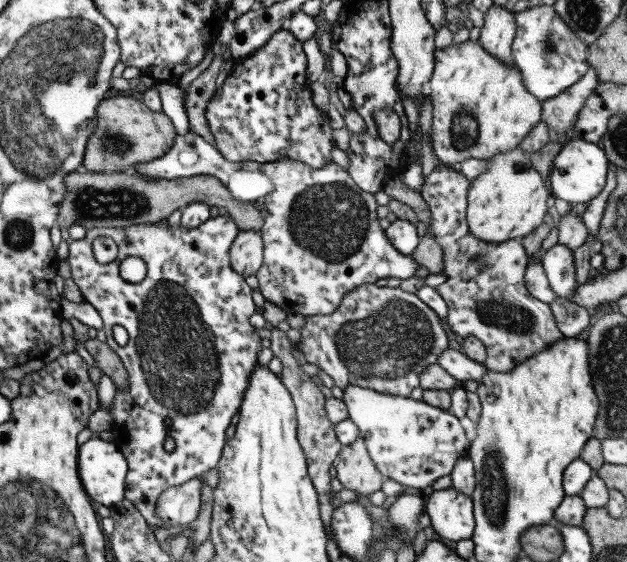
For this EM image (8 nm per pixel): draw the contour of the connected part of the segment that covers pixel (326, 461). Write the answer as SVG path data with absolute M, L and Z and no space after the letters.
M276 327L270 328L270 341L269 349L272 351L272 355L277 357L282 364L280 381L282 385L287 389L290 394L291 400L295 407L296 418L296 435L298 443L302 448L303 454L307 463L307 475L310 478L314 490L318 492L318 508L320 511L320 520L325 527L325 532L333 533L332 528L328 525L330 522L330 514L332 514L333 507L330 503L330 494L333 494L330 488L330 465L333 465L337 459L338 452L341 448L341 443L335 438L330 420L326 417L324 411L324 400L326 399L320 392L318 385L314 384L309 378L308 374L305 374L298 368L298 361L292 358L290 354L290 348L300 351L298 344L292 344L288 338L286 338L285 332L278 330Z

